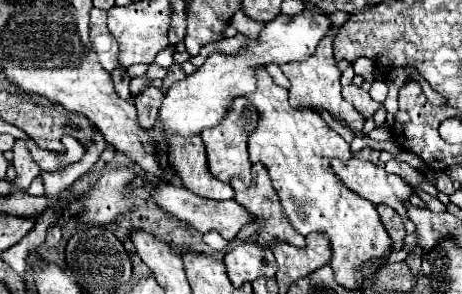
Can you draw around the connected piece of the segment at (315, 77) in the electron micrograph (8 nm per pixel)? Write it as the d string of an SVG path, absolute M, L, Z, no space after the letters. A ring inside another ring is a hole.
M331 27L325 37L319 41L317 45L317 51L303 63L281 63L281 71L285 73L285 77L291 81L291 89L289 89L289 103L295 105L295 107L323 107L327 109L333 117L341 117L345 119L351 127L355 127L357 131L363 129L365 125L365 117L359 115L359 111L355 107L351 107L351 103L347 103L343 97L341 97L341 83L339 83L339 77L341 77L341 71L337 67L337 61L333 59L333 41L335 41L335 35L337 35L337 29Z

